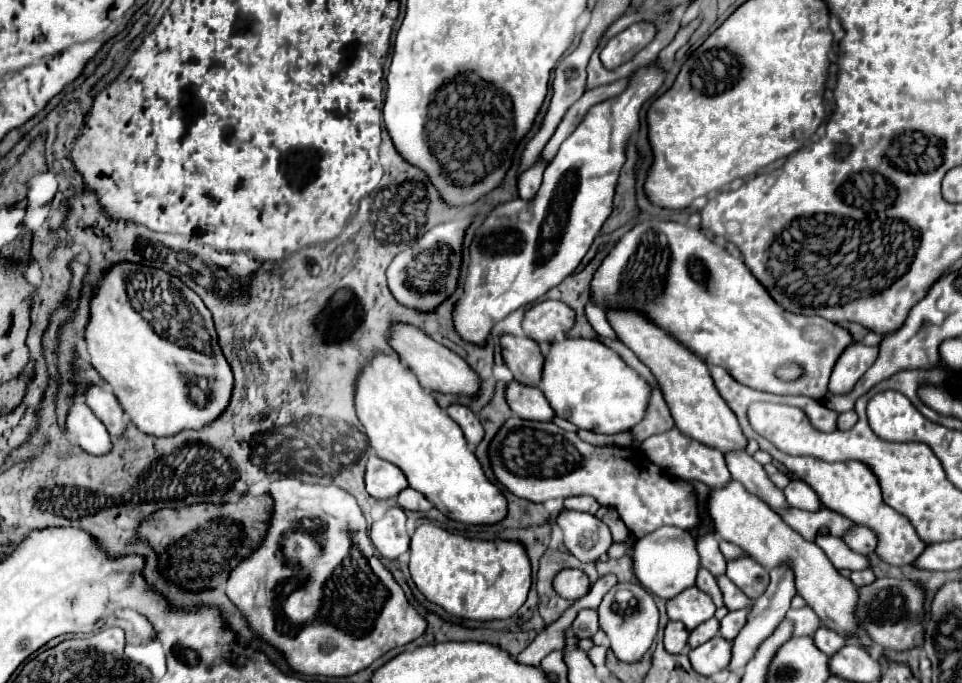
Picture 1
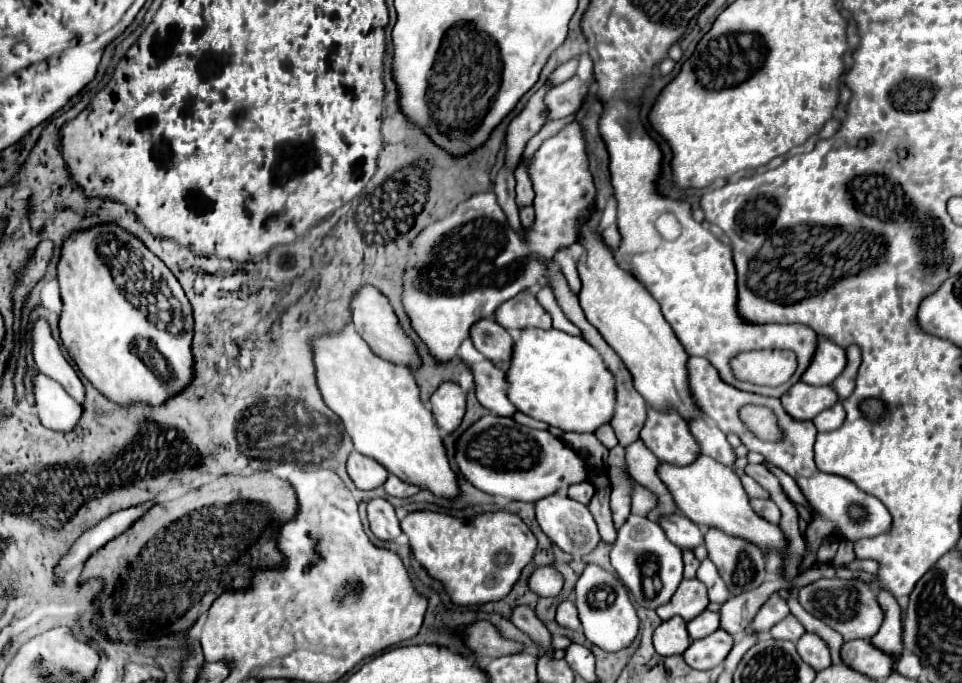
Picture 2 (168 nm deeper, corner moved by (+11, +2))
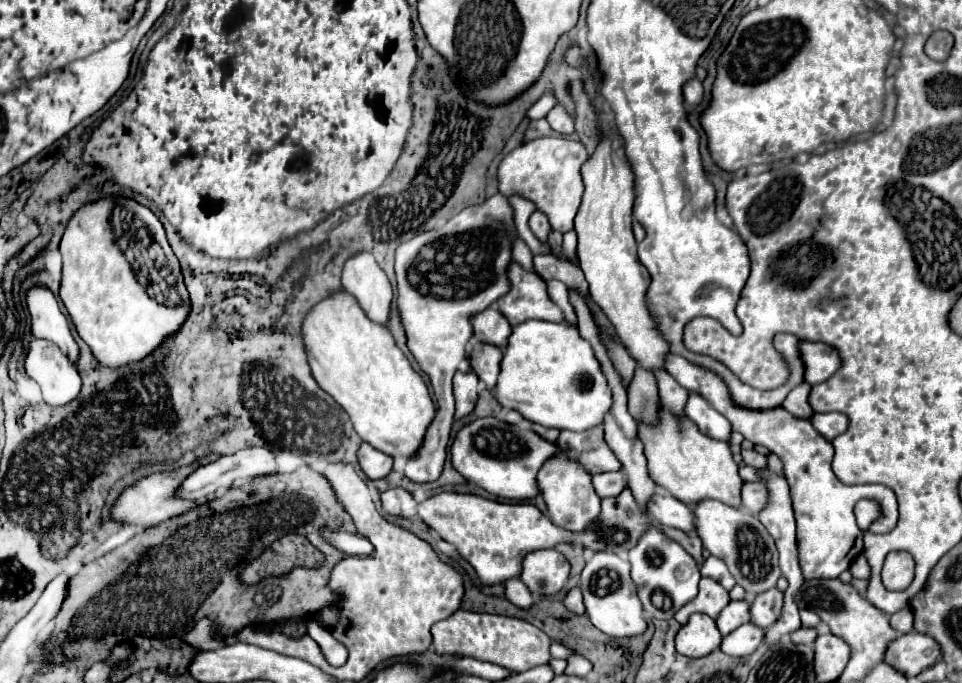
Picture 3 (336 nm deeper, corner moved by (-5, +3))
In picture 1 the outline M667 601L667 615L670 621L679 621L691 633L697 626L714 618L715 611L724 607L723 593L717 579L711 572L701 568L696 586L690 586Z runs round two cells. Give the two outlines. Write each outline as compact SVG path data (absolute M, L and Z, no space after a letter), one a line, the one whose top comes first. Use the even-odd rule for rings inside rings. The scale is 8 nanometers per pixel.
M703 567L698 572L696 587L708 593L708 596L713 599L713 603L715 603L717 609L724 607L723 593L720 592L717 579Z
M690 586L667 601L667 615L670 621L679 621L691 633L697 626L714 618L718 610L713 599L700 588Z

